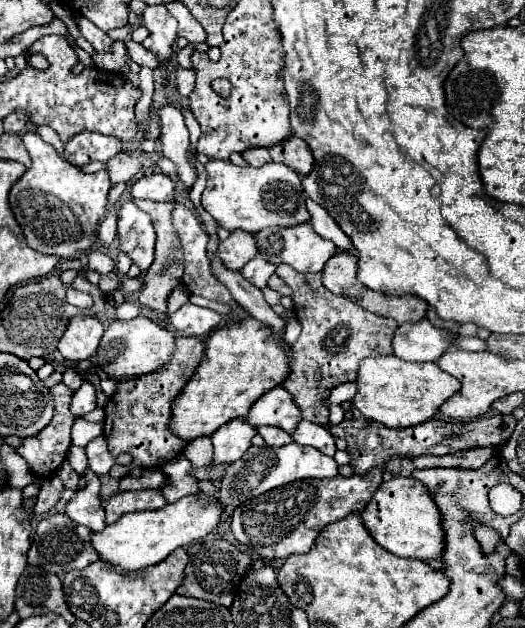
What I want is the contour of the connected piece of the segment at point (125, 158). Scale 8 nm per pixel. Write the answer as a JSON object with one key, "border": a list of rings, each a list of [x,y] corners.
{"border":[[[118,154],[106,162],[106,172],[110,174],[112,184],[126,184],[142,170],[142,162],[130,154]]]}

